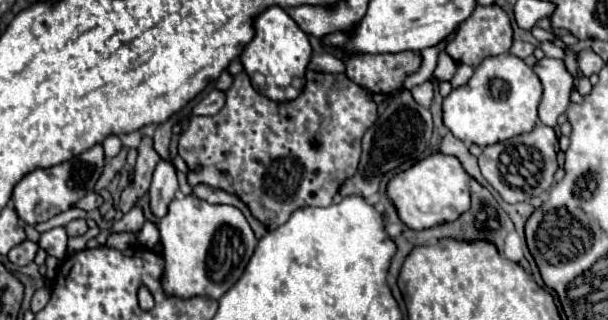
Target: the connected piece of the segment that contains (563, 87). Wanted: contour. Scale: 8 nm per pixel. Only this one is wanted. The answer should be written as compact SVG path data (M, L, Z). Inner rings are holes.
M541 58L533 66L535 74L543 84L543 98L539 104L539 120L541 124L555 126L559 114L563 114L571 102L571 92L575 86L573 74L567 70L563 60Z

